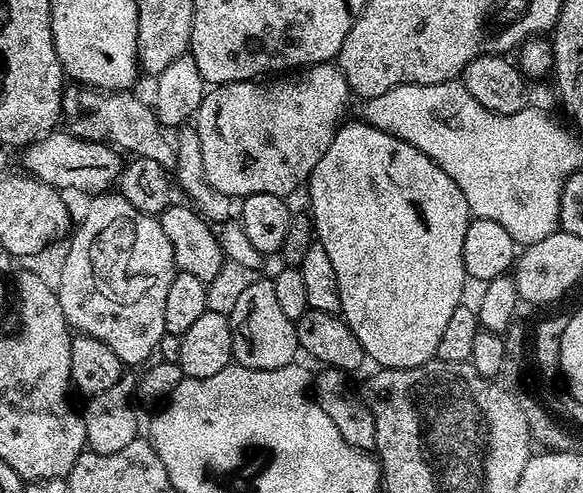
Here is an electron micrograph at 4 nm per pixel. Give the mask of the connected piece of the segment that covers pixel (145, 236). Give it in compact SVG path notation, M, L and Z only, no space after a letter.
M104 191L88 201L91 202L83 218L80 221L78 218L66 242L67 254L59 269L57 292L61 311L72 330L84 337L101 339L101 343L110 347L124 366L142 366L152 360L151 352L162 343L167 333L165 298L169 295L169 283L173 283L177 272L173 247L158 220L152 214L137 211L137 207L133 207L133 203L129 203L129 199L125 199L118 191Z

